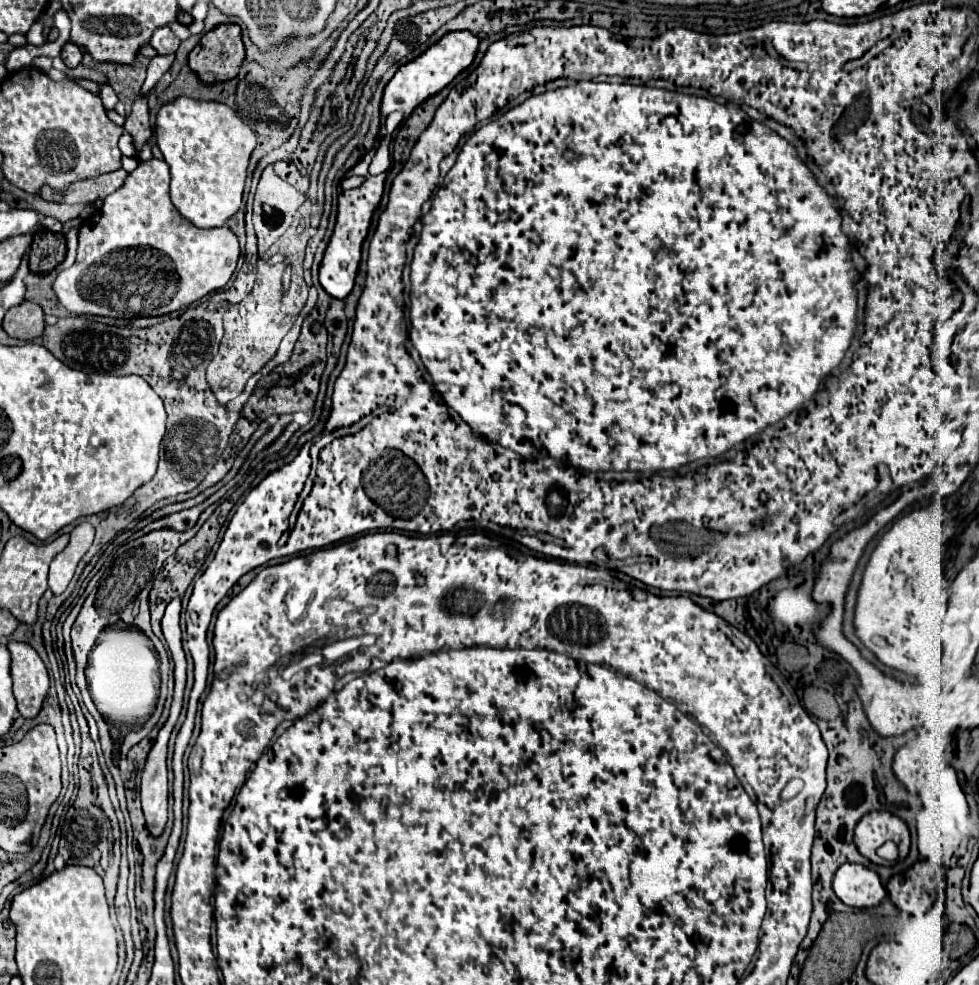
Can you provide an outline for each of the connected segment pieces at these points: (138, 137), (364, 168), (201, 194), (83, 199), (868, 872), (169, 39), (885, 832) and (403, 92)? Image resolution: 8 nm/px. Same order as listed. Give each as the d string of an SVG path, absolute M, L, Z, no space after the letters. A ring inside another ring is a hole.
M138 97L134 107L132 107L132 113L126 117L126 123L124 123L124 129L132 135L134 139L134 147L136 147L136 155L134 159L138 159L138 153L142 149L142 145L148 141L148 137L152 135L152 129L150 129L150 123L148 123L148 105L146 105L146 97Z
M368 149L364 153L364 157L348 170L345 176L361 176L364 177L364 183L356 189L348 189L348 191L340 190L338 194L338 209L334 233L328 241L328 247L324 251L324 259L320 263L320 285L336 299L344 299L352 287L354 287L354 277L358 273L358 263L360 263L360 251L362 251L362 241L368 233L368 225L372 219L374 209L380 203L382 191L384 191L384 179L386 173L380 175L370 175L368 165L374 157L374 149Z
M176 97L162 105L156 117L156 141L170 167L170 197L174 207L196 227L218 227L228 221L242 203L242 191L246 181L246 169L252 149L256 147L254 131L224 103L218 101L196 101L190 97Z
M118 169L114 173L104 173L96 179L86 179L86 181L76 181L68 187L66 193L54 193L52 187L44 185L42 187L42 197L44 199L52 199L56 203L68 203L68 205L74 205L74 203L94 203L96 199L104 199L110 191L118 189L124 179L126 179L126 171L124 169Z
M844 863L834 875L834 893L850 907L866 909L876 907L886 897L886 889L876 871L858 865L858 863Z
M158 27L154 33L152 33L152 39L150 39L152 47L162 55L162 53L176 53L178 45L180 45L180 39L168 29L168 27Z
M870 811L870 813L866 813L858 821L856 833L854 833L854 843L856 843L858 851L864 857L868 857L872 863L890 865L888 861L884 861L876 853L876 849L886 841L894 841L900 849L900 859L904 859L908 855L908 849L910 849L908 825L900 817L896 817L888 811Z
M452 31L446 33L438 43L430 45L424 53L420 53L416 59L400 65L396 75L388 81L382 103L380 103L380 117L386 117L392 111L402 111L406 117L412 113L412 109L428 99L430 95L444 89L462 69L466 69L476 55L478 49L478 37L470 31Z

